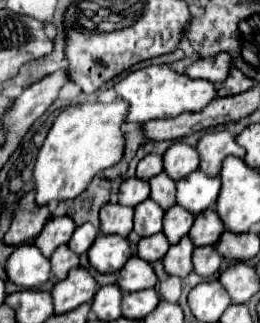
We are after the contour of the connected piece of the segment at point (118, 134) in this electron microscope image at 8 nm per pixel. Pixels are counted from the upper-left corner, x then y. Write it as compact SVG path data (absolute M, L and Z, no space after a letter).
M117 100L113 104L75 104L67 106L53 122L33 166L35 202L45 206L49 202L73 200L79 196L91 178L101 170L117 164L123 156L121 124L127 104Z

